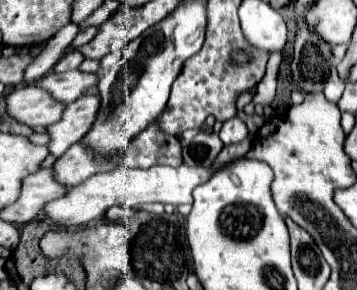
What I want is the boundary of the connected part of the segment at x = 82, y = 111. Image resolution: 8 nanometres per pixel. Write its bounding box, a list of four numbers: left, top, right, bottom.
[48,94,98,156]

